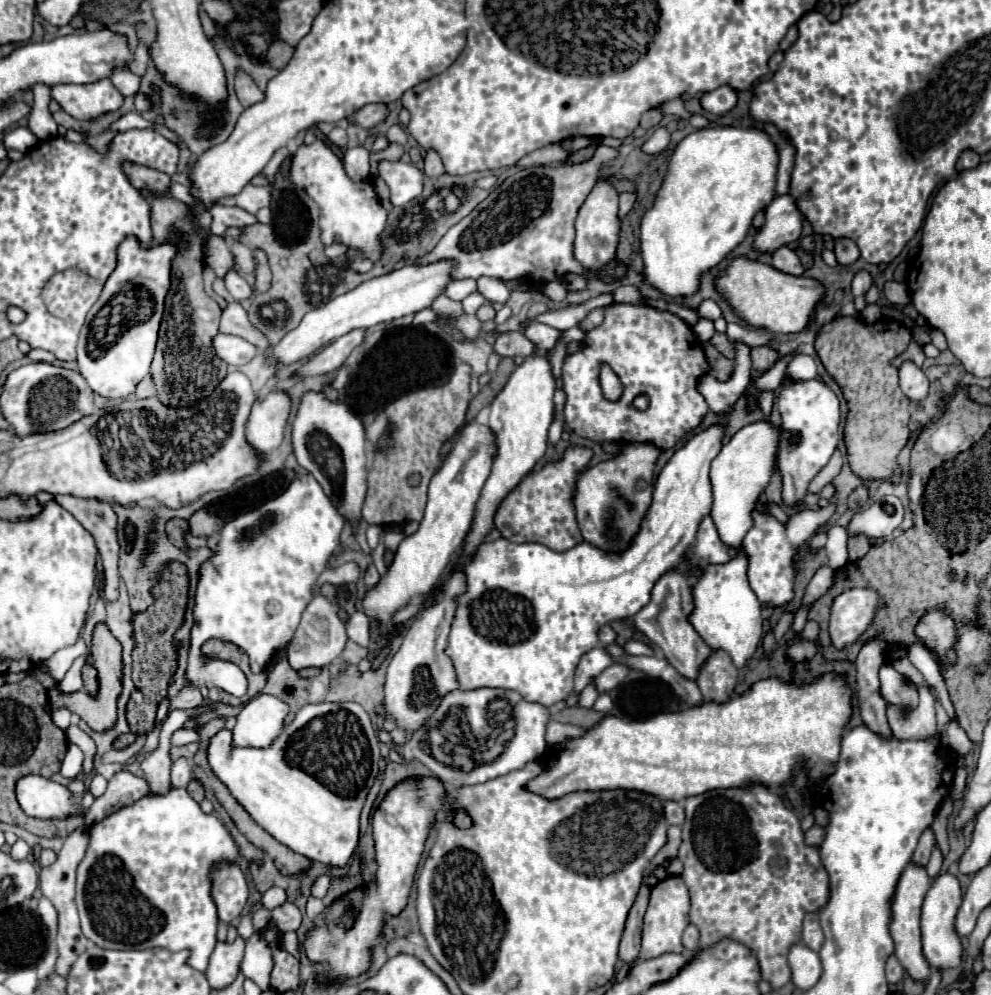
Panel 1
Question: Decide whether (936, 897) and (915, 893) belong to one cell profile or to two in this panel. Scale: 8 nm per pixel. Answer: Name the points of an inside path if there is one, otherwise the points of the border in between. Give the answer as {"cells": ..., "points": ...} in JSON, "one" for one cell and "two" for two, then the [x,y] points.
{"cells":"two","points":[[930,969],[929,963],[925,960],[925,955],[922,951],[920,921],[923,902],[927,892],[931,889],[933,878]]}

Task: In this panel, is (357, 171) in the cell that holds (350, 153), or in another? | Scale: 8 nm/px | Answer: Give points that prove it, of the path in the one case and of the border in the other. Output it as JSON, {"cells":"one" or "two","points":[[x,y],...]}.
{"cells":"one","points":[[353,162]]}

